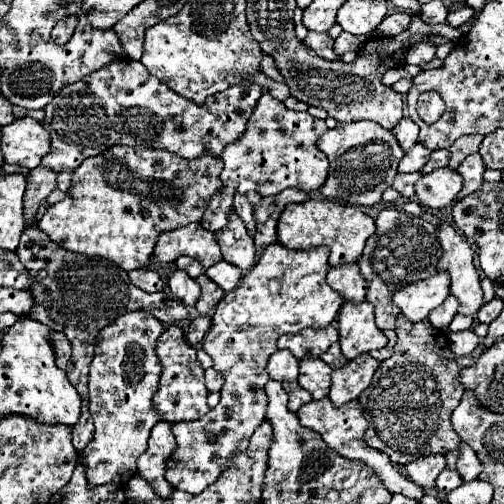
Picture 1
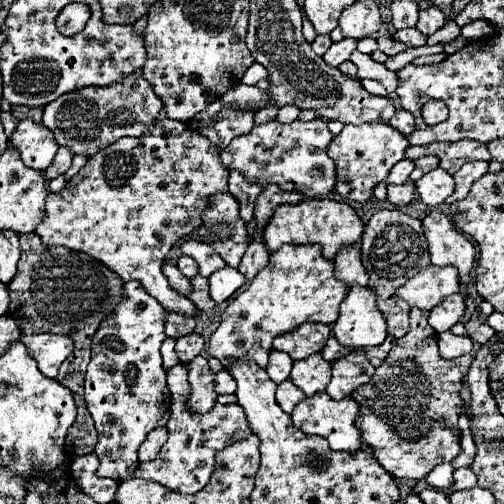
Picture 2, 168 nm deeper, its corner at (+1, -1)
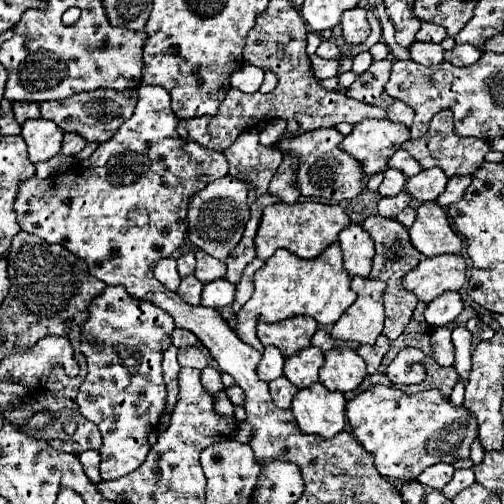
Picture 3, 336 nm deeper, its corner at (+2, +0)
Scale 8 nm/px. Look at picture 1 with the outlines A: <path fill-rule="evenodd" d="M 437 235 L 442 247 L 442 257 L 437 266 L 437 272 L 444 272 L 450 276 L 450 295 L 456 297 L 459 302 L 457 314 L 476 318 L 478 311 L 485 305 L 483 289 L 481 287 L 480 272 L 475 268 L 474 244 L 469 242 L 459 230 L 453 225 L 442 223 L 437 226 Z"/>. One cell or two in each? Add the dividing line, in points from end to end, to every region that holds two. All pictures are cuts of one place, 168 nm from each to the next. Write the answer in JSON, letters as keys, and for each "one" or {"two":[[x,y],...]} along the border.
{"A":"one"}

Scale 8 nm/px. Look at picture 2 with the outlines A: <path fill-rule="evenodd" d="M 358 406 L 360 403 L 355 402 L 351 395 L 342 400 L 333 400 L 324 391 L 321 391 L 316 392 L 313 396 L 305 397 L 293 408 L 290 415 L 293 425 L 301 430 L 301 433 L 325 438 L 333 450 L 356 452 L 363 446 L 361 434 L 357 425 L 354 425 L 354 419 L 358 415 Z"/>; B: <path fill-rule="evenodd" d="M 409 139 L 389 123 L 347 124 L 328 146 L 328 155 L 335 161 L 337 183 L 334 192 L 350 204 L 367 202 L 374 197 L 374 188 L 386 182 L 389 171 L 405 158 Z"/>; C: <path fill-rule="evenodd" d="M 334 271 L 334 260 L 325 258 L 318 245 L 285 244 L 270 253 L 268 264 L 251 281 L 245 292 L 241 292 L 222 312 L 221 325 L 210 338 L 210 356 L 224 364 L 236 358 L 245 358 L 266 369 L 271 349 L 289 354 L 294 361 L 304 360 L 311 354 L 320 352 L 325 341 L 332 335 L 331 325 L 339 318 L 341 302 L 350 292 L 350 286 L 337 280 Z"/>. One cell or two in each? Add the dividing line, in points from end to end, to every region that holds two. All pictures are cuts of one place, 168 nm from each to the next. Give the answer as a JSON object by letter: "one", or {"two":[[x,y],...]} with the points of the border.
{"A":"one","B":"one","C":{"two":[[330,326],[316,321],[305,321],[278,334],[272,340],[272,348]]}}

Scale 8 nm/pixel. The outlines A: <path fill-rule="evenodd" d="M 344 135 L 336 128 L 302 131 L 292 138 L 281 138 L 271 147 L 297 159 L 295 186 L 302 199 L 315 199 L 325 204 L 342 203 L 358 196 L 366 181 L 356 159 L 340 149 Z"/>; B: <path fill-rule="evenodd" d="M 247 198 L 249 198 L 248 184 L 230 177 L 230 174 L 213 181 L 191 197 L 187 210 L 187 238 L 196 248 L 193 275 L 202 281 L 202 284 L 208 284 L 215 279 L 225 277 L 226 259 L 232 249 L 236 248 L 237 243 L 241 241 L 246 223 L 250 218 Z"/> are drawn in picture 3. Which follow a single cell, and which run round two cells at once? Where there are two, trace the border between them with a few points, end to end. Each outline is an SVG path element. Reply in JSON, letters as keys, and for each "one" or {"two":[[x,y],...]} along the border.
{"A":"one","B":{"two":[[196,249],[204,250],[210,255],[225,261]]}}

